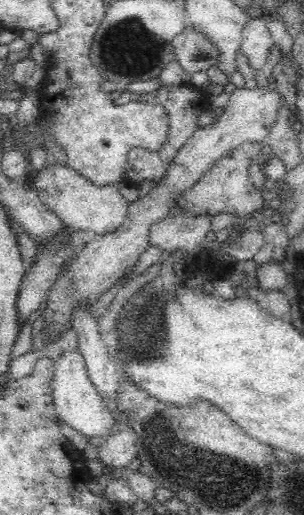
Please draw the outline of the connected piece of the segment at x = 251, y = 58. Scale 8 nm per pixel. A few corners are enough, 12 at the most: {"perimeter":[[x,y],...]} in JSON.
{"perimeter":[[248,18],[241,53],[257,72],[273,40],[264,18]]}

